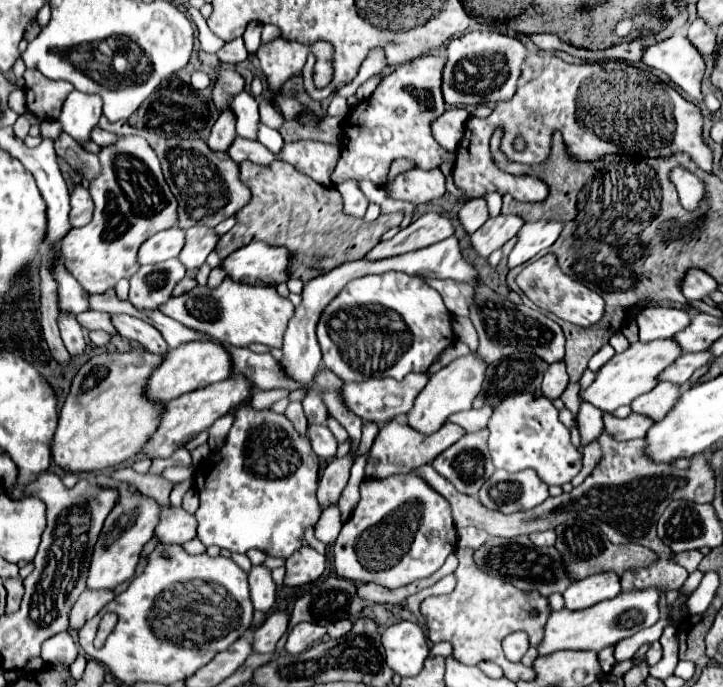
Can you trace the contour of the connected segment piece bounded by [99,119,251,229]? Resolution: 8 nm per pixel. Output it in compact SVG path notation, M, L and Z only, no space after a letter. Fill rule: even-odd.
M107 119L99 121L99 127L123 137L123 135L141 135L147 139L151 149L157 153L167 185L171 187L177 203L179 203L179 227L195 227L195 223L203 223L207 227L219 225L223 219L233 217L241 207L251 199L251 191L239 177L239 163L235 163L227 151L211 151L203 139L177 139L177 137L159 137L151 131L141 131L123 123L107 123Z

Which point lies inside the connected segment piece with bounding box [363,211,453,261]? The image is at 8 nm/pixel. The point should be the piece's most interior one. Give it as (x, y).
(430, 228)

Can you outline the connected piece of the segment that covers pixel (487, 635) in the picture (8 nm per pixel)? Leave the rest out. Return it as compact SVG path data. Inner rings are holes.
M457 549L457 555L459 567L455 571L457 575L455 591L451 595L427 597L421 603L421 615L425 617L431 643L451 641L455 649L453 653L461 663L493 661L503 667L505 665L505 653L501 647L503 637L513 631L527 631L531 647L521 659L521 663L531 667L533 661L539 657L537 647L543 641L543 629L551 615L549 601L537 591L521 591L499 577L483 575L483 571L479 571L473 563L473 549ZM531 609L539 609L539 615L531 617L529 615Z

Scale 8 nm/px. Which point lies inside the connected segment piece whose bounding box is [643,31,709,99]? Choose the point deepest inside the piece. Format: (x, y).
(676, 56)

